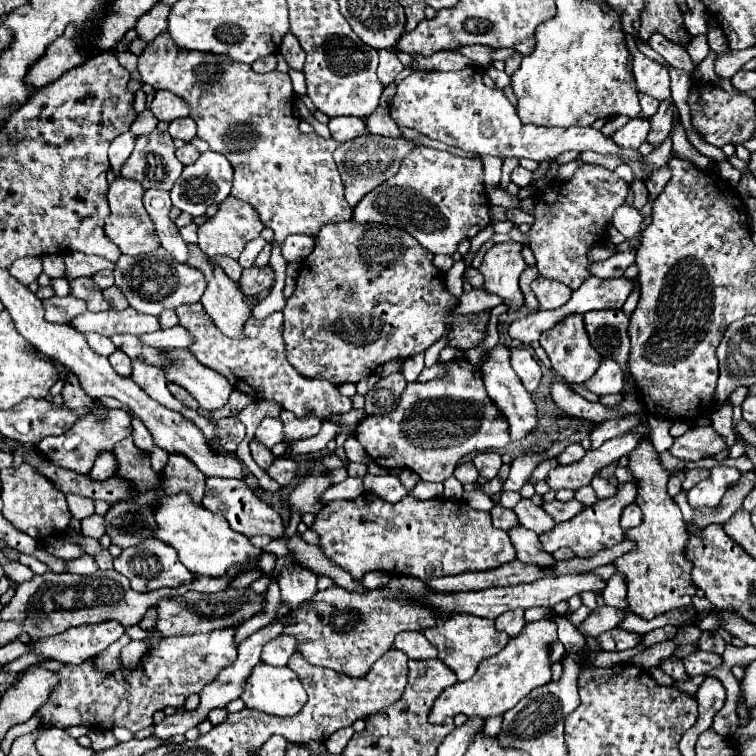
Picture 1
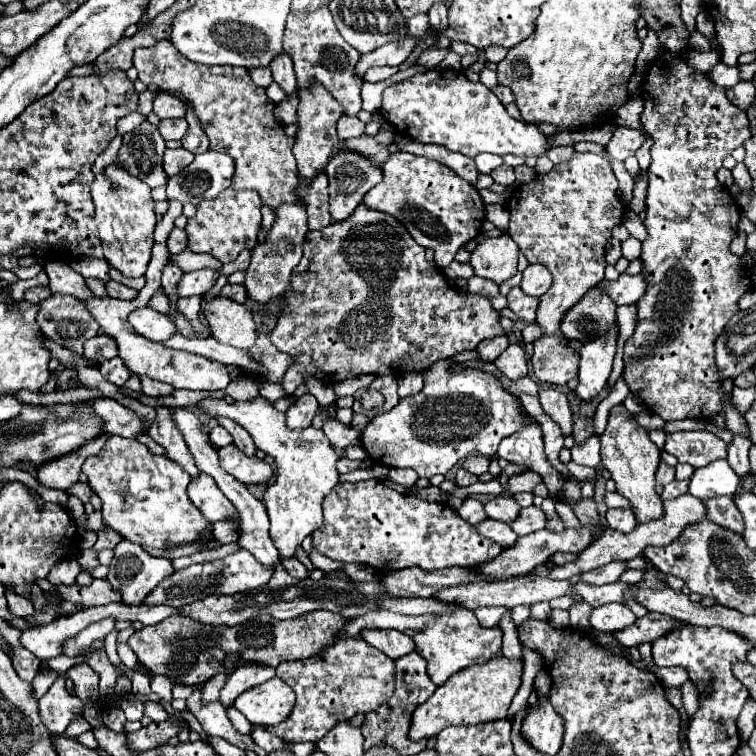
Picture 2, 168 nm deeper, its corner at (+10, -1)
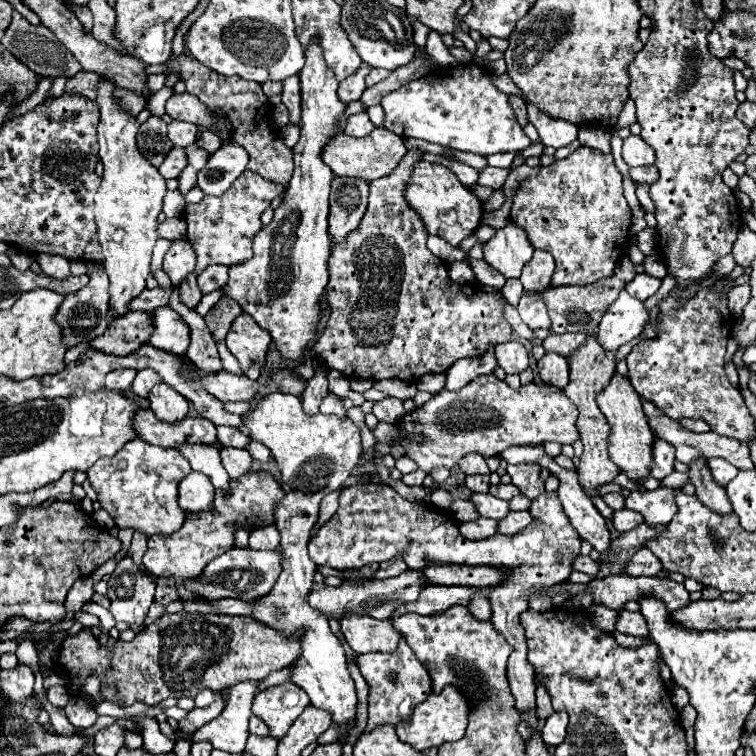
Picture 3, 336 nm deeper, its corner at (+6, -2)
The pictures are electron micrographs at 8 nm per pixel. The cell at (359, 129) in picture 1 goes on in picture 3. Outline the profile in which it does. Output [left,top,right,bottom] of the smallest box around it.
[345,111,375,137]

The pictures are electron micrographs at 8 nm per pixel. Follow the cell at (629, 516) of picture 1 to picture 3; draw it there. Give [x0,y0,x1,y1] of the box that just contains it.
[613,509,645,533]

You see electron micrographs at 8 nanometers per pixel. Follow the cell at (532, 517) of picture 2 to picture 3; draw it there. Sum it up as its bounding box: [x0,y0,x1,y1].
[499,511,531,535]

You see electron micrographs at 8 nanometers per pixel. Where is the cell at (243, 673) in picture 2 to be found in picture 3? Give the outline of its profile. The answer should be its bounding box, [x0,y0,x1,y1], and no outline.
[193,681,257,753]

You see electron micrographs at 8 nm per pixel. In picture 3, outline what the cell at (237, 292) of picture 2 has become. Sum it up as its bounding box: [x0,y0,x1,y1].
[205,299,241,341]

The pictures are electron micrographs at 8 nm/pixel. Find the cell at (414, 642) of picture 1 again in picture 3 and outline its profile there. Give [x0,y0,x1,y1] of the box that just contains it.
[339,615,401,655]

